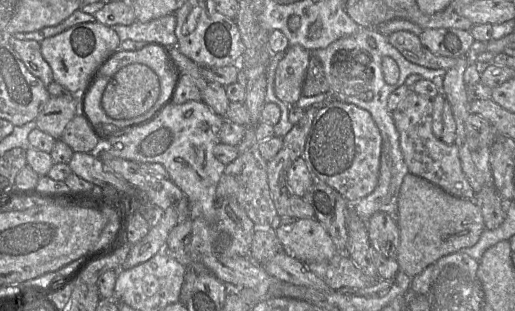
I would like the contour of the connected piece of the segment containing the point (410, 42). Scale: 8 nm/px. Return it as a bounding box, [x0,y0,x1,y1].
[388,31,458,70]

